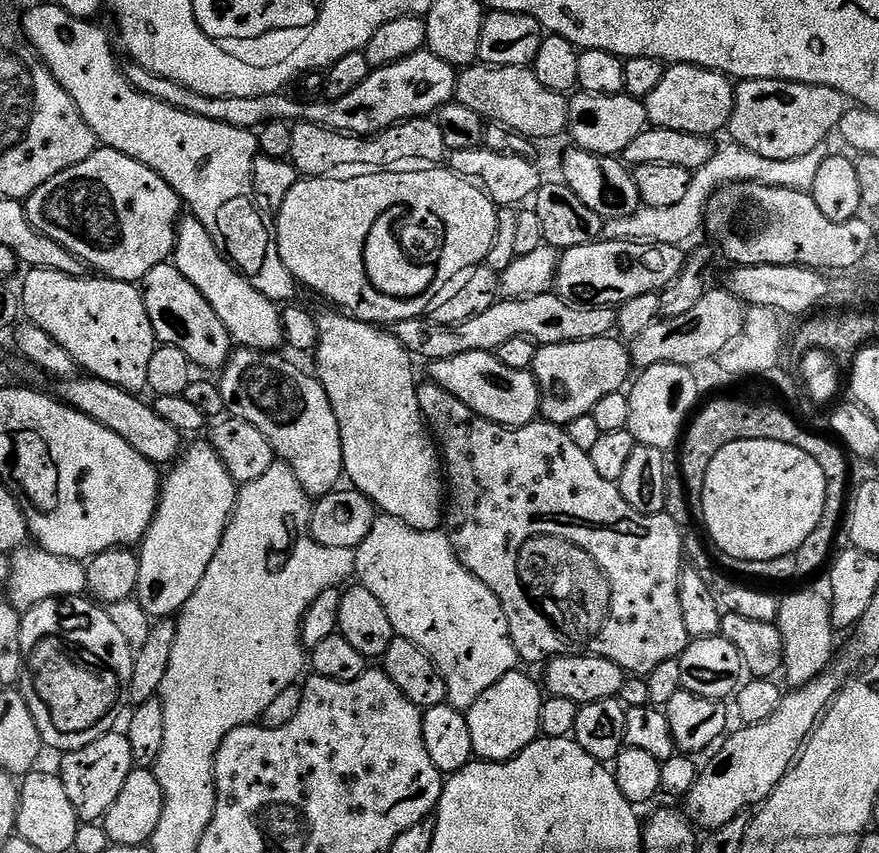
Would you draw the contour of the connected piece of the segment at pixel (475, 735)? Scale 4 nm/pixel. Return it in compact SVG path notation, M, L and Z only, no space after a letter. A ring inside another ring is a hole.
M524 670L506 674L506 678L494 682L494 686L490 686L490 690L486 690L466 713L475 755L489 762L511 760L523 748L533 744L541 735L540 715L545 699L541 685L536 685Z

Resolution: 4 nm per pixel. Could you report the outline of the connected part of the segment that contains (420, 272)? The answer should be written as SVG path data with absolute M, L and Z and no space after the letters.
M403 194L402 200L400 200L400 214L396 214L396 216L392 216L392 218L384 216L384 218L376 224L376 228L374 228L374 232L372 232L372 236L370 236L370 242L368 242L368 250L364 250L364 266L362 266L364 276L372 276L376 288L378 288L380 292L388 294L388 296L392 294L392 300L398 302L398 304L404 304L406 300L412 304L414 300L420 300L420 298L428 296L428 292L432 292L432 288L434 288L434 284L436 284L436 278L438 278L438 274L440 274L440 264L438 264L434 258L420 258L420 256L410 248L410 240L404 240L404 238L400 236L400 232L402 232L402 228L404 228L404 226L402 226L402 220L404 220L405 197L406 194Z

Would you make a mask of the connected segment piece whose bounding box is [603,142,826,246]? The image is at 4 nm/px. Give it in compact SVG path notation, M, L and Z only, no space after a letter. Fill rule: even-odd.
M725 142L712 153L710 162L692 173L690 190L686 190L686 198L678 202L678 206L641 206L634 214L626 214L626 218L614 218L604 221L603 239L635 240L637 244L674 244L683 245L696 231L706 224L708 203L721 188L730 184L761 184L786 190L798 190L811 193L814 177L822 166L826 155L824 144L814 146L802 158L762 158L762 154L754 154L754 150L746 150L740 144Z

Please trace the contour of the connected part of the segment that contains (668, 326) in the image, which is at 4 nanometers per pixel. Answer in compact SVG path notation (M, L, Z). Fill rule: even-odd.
M717 286L716 289L705 291L702 302L697 302L686 314L681 314L679 318L659 319L656 323L649 326L647 330L642 330L642 334L631 337L630 355L632 363L637 369L643 370L650 366L659 364L677 364L683 368L691 368L692 365L702 362L702 358L717 356L729 347L740 336L744 328L744 317L746 306L734 294L730 294L723 287Z

